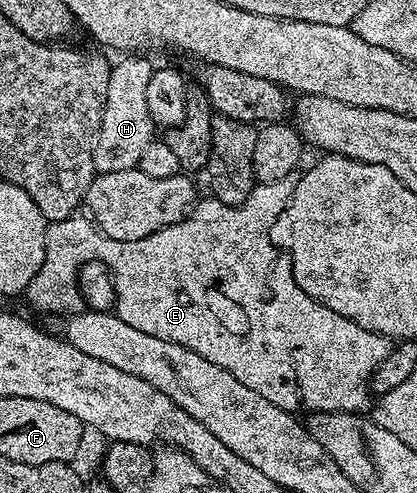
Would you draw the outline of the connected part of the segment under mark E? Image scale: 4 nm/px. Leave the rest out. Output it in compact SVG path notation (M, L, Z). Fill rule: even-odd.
M293 176L276 183L255 184L248 199L239 205L226 205L213 195L207 196L207 201L199 200L180 223L164 227L144 239L120 241L104 236L82 215L49 222L45 231L44 263L29 283L25 300L48 315L67 317L83 312L85 301L79 287L79 272L90 260L102 261L114 276L113 312L128 323L128 327L196 351L281 409L362 413L365 405L367 408L372 401L370 376L388 359L392 341L378 333L364 331L364 327L352 323L352 319L336 315L336 311L300 291L292 275L289 252L282 250L281 253L270 238L270 228L281 213L283 216L287 212L295 184Z

